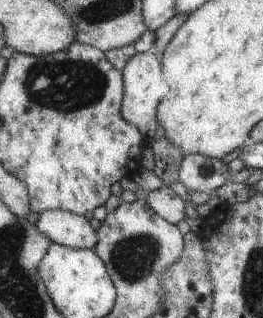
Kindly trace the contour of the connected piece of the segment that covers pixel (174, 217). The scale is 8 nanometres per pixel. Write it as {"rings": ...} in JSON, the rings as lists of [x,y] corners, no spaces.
{"rings":[[[165,184],[150,192],[147,196],[147,202],[161,218],[174,225],[179,224],[186,217],[185,202],[170,186]]]}

